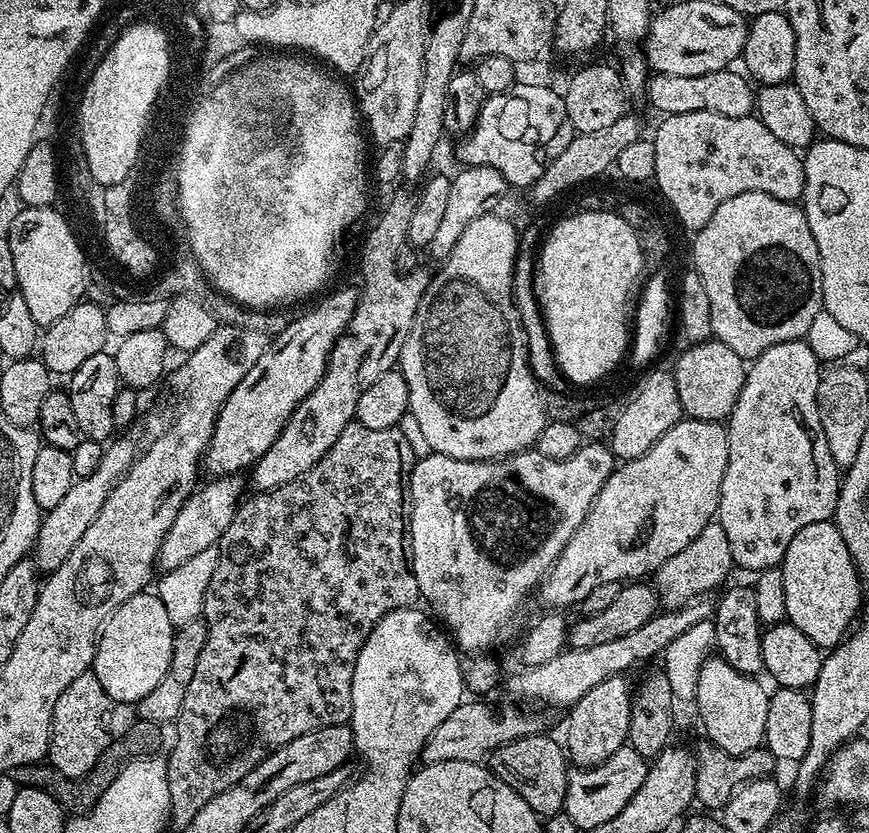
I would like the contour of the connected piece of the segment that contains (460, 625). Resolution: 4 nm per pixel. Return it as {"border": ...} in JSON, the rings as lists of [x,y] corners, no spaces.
{"border":[[[591,442],[581,444],[578,451],[570,454],[570,458],[562,458],[561,460],[546,458],[546,454],[535,450],[525,450],[515,452],[513,456],[506,456],[495,460],[459,460],[458,458],[443,456],[441,452],[432,452],[427,456],[419,457],[413,463],[408,491],[412,506],[410,559],[412,561],[412,569],[414,570],[414,578],[418,582],[420,600],[423,603],[429,604],[427,607],[434,613],[435,619],[450,633],[455,647],[461,653],[483,653],[485,651],[484,647],[487,644],[494,643],[511,626],[512,615],[519,610],[520,603],[528,596],[528,591],[531,588],[533,591],[540,581],[547,577],[548,571],[551,570],[556,559],[562,554],[566,542],[570,542],[574,530],[578,530],[578,526],[582,526],[582,522],[586,518],[594,498],[598,498],[602,486],[608,481],[612,469],[617,467],[617,464],[618,461],[613,456],[611,447],[607,443],[591,444]]]}

